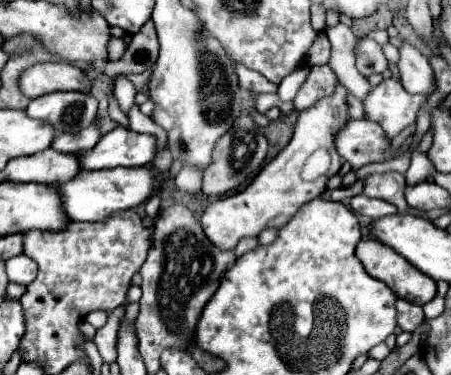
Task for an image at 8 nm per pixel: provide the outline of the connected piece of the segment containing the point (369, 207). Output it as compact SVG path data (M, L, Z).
M357 194L351 198L349 202L351 210L361 214L361 216L367 216L367 218L383 218L383 216L391 216L397 212L397 208L385 200L377 200L377 198L367 198L365 194Z

